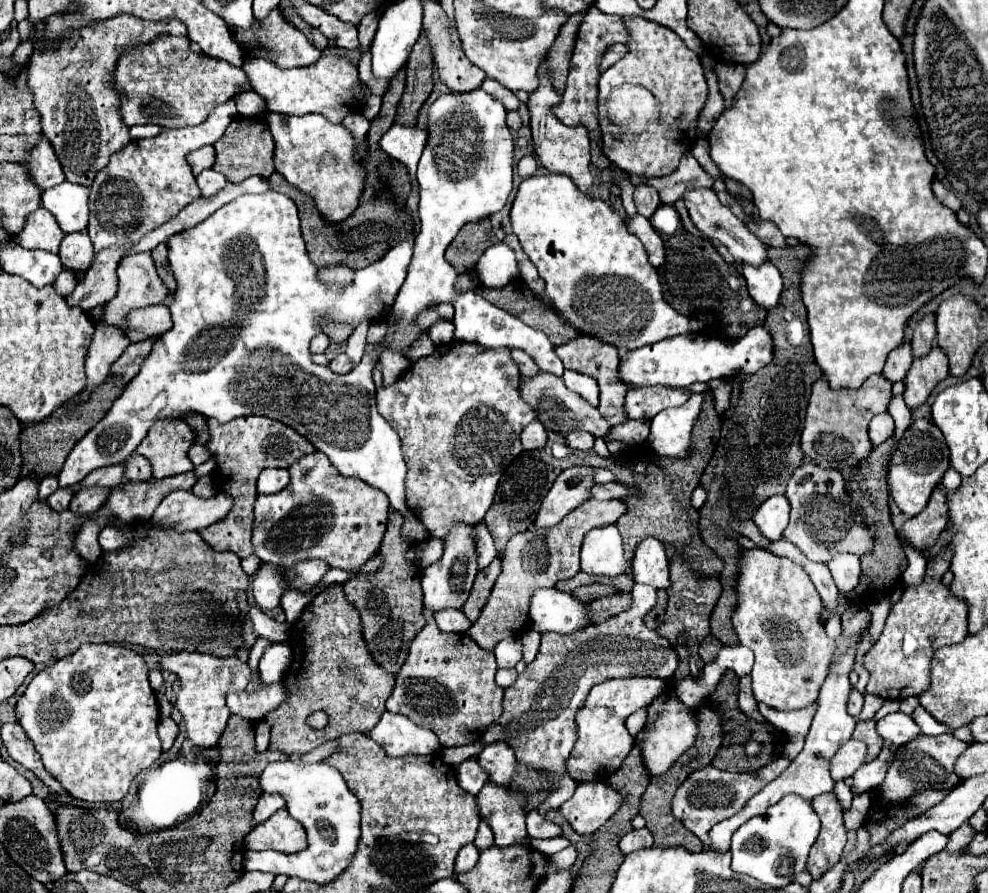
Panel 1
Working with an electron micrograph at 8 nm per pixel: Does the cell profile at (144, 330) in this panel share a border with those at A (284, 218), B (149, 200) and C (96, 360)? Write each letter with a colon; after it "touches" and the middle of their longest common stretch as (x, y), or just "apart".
A: touches (171, 320)
B: apart
C: touches (126, 335)

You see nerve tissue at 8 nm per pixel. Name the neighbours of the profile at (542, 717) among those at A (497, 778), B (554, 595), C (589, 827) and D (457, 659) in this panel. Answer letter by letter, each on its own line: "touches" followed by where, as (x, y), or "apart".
A: touches (506, 745)
B: touches (564, 634)
C: touches (569, 797)
D: touches (498, 716)

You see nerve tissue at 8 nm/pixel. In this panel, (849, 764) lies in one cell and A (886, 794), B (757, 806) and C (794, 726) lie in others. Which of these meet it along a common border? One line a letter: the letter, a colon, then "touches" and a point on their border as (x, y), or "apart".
A: apart
B: touches (830, 760)
C: apart

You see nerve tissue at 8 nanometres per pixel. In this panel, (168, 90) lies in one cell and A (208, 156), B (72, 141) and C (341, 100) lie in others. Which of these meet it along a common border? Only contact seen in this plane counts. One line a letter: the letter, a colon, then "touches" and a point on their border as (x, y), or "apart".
A: apart
B: touches (116, 62)
C: touches (247, 77)

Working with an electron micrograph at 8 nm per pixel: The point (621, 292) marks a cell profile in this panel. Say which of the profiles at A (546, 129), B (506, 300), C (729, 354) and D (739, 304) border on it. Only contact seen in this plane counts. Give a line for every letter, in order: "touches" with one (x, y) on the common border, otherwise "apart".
A: touches (570, 179)
B: touches (575, 327)
C: touches (658, 341)
D: touches (664, 298)

